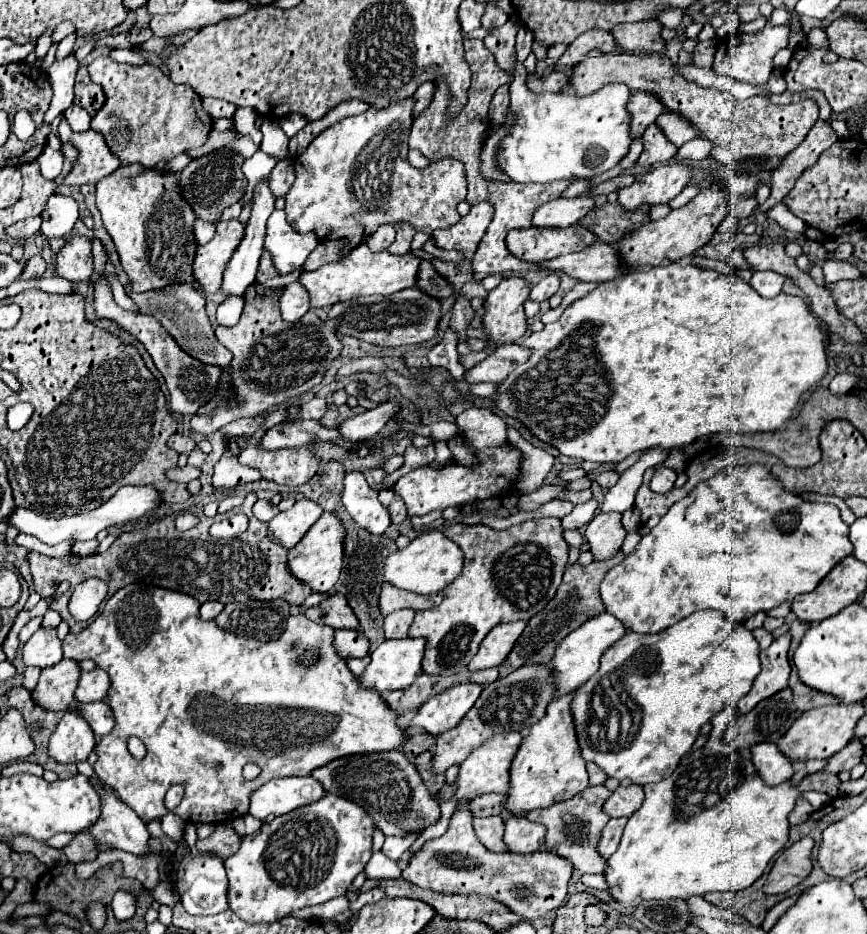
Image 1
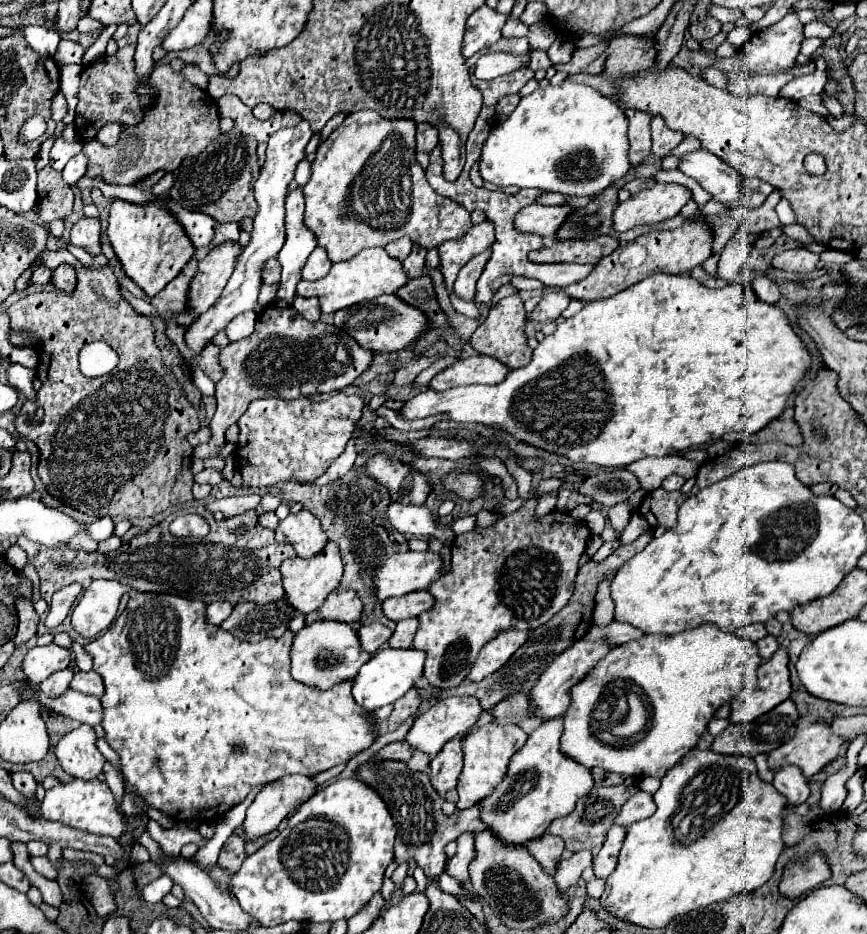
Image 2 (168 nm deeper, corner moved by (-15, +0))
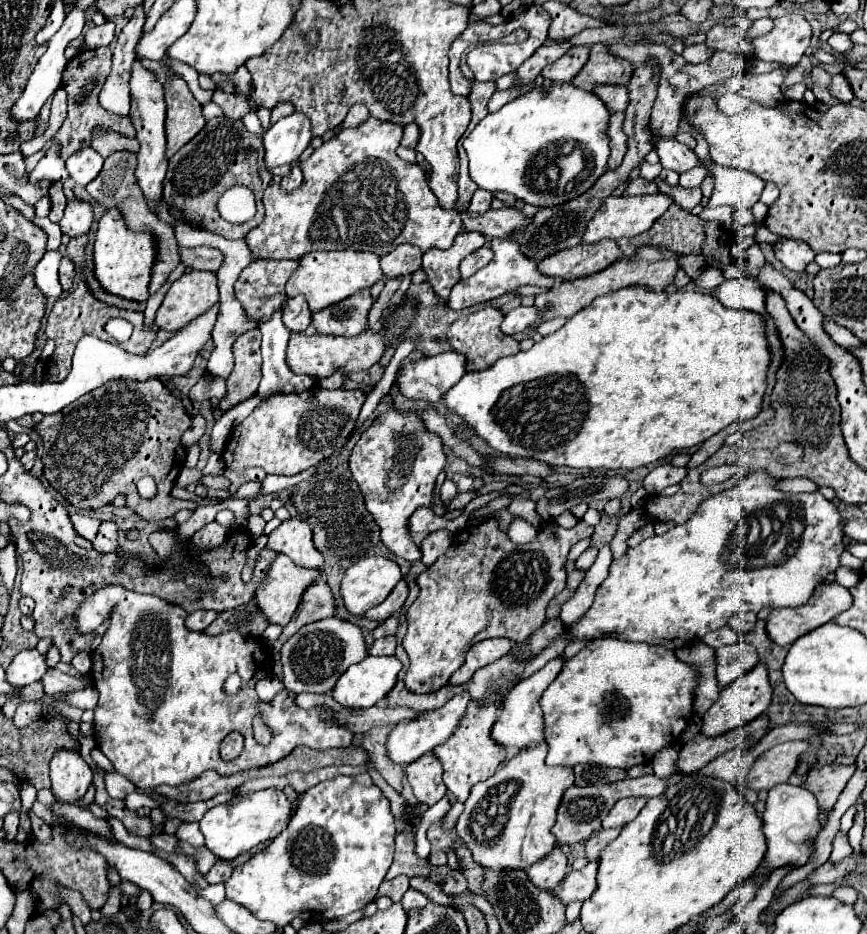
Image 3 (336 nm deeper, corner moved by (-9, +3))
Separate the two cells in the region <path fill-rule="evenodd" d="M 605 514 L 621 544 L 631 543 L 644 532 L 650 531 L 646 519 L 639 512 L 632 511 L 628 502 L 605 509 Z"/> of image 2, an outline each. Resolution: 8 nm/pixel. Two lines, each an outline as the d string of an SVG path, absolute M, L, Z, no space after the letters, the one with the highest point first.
M628 502L620 503L605 509L605 514L609 525L614 528L617 538L621 537L631 519L632 510Z
M632 511L630 523L619 537L621 544L631 543L643 535L644 532L650 531L649 523L637 511Z

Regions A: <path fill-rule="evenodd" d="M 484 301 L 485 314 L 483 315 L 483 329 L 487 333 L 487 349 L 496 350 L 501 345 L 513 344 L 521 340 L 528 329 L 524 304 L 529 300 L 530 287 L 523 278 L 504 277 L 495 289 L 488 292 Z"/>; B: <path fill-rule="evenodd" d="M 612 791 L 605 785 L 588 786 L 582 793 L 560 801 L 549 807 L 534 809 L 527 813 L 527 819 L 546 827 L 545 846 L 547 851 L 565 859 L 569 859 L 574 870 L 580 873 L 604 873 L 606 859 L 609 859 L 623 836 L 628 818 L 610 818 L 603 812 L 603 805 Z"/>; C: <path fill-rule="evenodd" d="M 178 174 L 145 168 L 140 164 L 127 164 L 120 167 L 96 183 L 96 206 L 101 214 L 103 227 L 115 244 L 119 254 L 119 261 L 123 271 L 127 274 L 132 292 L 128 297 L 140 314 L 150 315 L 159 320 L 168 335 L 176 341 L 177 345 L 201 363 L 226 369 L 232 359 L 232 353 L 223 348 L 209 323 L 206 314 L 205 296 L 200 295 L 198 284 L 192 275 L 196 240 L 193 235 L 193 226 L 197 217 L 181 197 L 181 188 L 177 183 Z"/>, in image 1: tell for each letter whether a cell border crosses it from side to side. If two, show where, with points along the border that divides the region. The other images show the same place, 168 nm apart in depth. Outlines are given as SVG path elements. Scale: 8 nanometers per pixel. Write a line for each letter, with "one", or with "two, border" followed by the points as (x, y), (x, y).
A: one
B: two, border (610, 818), (601, 829), (596, 844), (596, 850), (605, 859)
C: two, border (198, 290), (184, 281), (133, 293)

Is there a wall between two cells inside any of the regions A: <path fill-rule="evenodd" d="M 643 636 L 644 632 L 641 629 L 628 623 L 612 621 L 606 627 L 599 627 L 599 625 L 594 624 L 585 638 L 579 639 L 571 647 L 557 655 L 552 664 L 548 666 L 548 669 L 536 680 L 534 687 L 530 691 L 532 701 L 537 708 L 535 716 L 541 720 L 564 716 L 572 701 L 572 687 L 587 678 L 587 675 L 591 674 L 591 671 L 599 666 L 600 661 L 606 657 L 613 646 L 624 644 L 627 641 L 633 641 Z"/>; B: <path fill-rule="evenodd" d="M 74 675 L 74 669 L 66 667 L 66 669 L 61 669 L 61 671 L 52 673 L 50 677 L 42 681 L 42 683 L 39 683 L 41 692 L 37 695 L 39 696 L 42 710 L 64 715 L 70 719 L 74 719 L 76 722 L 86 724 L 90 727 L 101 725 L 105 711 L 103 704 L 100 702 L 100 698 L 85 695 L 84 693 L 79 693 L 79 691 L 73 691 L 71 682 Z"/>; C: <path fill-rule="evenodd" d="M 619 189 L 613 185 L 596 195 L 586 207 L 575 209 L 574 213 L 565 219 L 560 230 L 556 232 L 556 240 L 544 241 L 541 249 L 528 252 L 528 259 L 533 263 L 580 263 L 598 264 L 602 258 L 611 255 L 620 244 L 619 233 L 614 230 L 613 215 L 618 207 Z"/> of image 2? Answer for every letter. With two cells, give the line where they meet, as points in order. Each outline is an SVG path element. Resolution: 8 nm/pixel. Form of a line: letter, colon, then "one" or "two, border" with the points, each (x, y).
A: two, border (586, 637), (591, 639), (604, 637), (613, 645)
B: two, border (70, 687), (56, 698), (49, 697), (41, 692)
C: two, border (616, 238), (608, 234), (601, 234), (588, 239), (565, 238), (556, 240)

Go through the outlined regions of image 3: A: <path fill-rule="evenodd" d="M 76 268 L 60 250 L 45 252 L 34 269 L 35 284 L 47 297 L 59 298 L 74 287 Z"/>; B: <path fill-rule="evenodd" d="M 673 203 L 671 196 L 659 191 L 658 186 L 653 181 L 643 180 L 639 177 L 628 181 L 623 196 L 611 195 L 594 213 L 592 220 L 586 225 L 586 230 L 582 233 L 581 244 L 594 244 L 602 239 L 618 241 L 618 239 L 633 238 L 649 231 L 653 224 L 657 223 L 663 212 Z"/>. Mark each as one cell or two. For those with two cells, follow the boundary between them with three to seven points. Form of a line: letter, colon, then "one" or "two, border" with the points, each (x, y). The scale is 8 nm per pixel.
A: two, border (62, 256), (58, 266), (58, 281), (65, 293)
B: two, border (659, 191), (651, 194), (624, 195)

